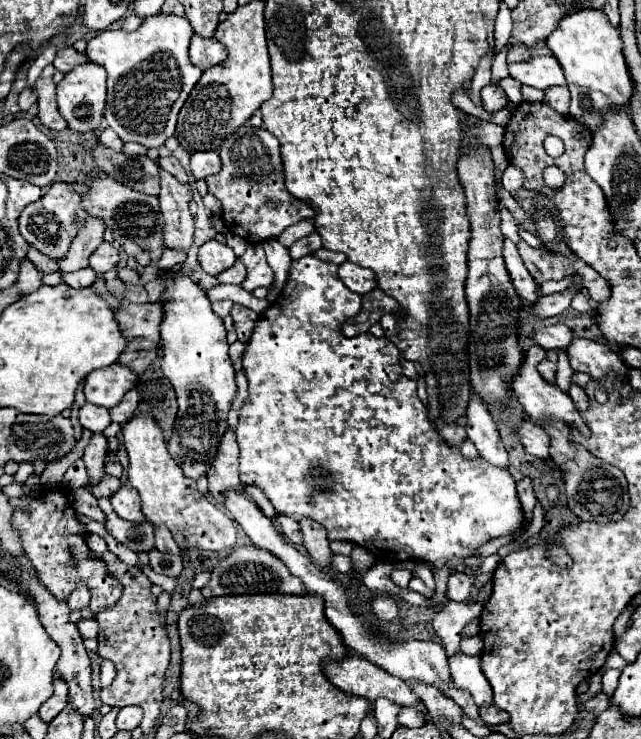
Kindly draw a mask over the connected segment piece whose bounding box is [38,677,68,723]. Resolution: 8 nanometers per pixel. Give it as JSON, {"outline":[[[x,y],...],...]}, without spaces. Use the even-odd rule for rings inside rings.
{"outline":[[[56,677],[54,679],[54,695],[48,701],[44,701],[38,715],[44,723],[50,723],[66,705],[68,705],[68,685],[64,681],[60,681],[60,677]]]}

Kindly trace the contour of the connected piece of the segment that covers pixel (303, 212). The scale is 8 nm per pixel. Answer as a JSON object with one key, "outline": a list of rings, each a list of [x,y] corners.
{"outline":[[[242,125],[224,141],[220,159],[222,171],[214,177],[208,177],[206,183],[208,191],[220,199],[224,221],[234,235],[246,239],[248,243],[262,243],[276,239],[286,227],[314,217],[314,209],[306,201],[298,201],[288,193],[284,185],[284,167],[280,159],[278,139],[266,129],[248,127],[246,131],[246,125]]]}

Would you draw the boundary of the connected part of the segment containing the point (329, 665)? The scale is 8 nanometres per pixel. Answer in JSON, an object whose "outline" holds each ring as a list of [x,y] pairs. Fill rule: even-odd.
{"outline":[[[346,655],[342,661],[336,661],[336,663],[324,661],[322,663],[322,671],[328,677],[328,681],[332,681],[338,689],[342,689],[346,693],[354,693],[358,697],[366,697],[368,701],[376,701],[378,697],[386,697],[390,701],[400,703],[402,707],[420,707],[418,705],[418,697],[412,693],[412,689],[402,679],[392,677],[390,673],[384,673],[384,669],[376,669],[376,665],[370,665],[362,657]]]}

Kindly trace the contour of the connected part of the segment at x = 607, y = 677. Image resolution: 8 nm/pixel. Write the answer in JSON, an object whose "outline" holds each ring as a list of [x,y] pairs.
{"outline":[[[609,669],[605,671],[602,678],[602,689],[609,697],[612,696],[618,685],[618,680],[621,672],[616,669]]]}

